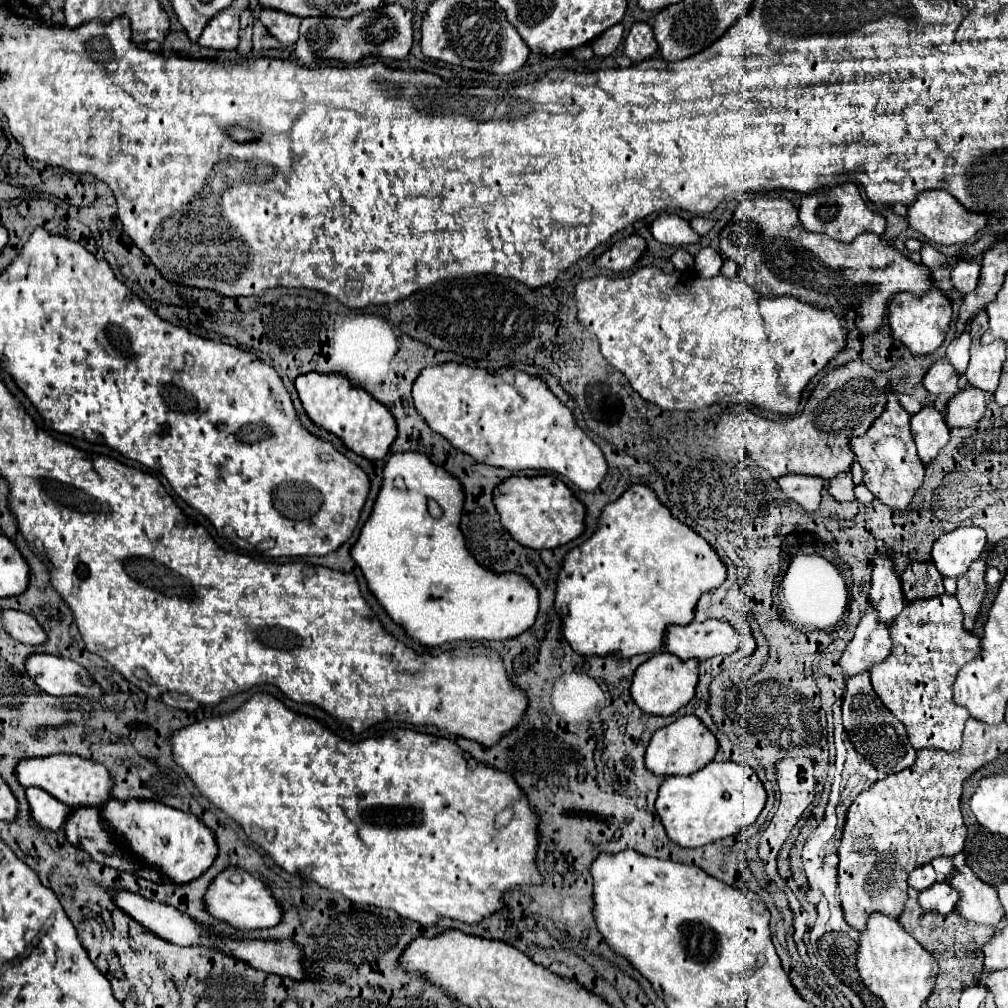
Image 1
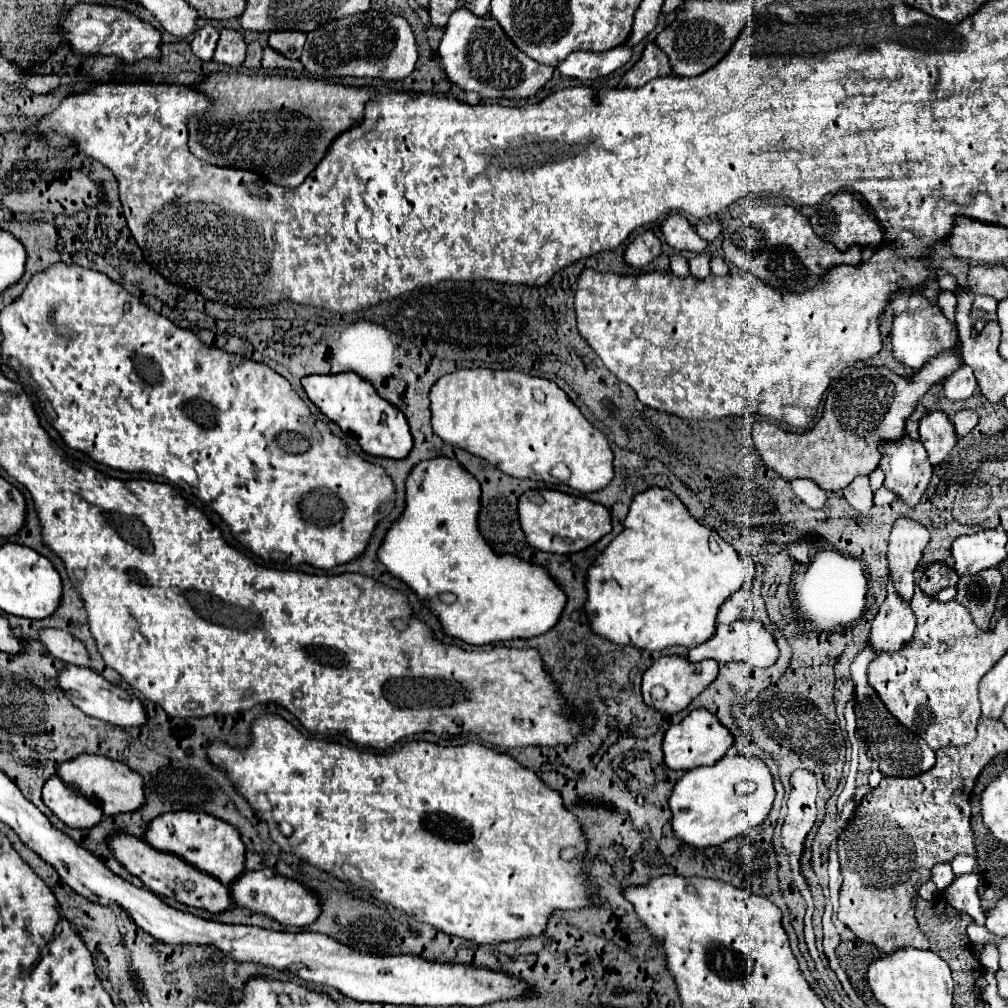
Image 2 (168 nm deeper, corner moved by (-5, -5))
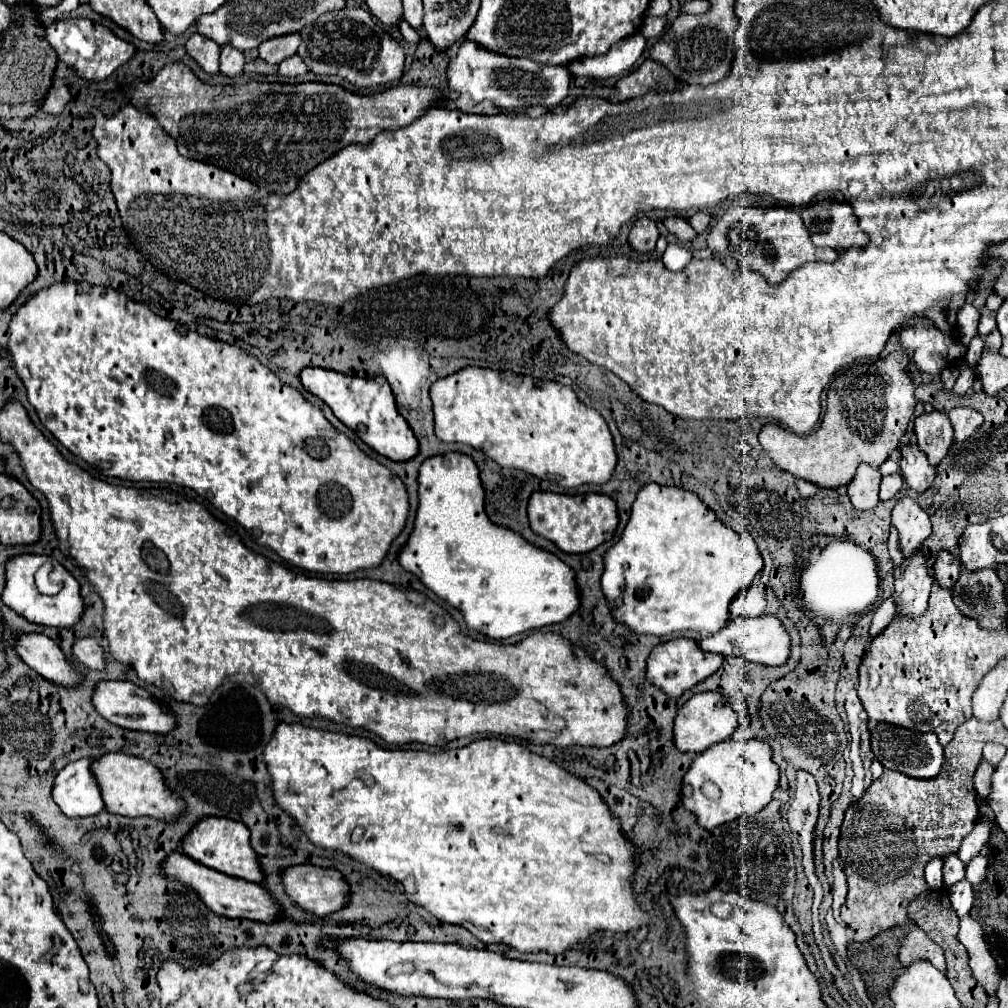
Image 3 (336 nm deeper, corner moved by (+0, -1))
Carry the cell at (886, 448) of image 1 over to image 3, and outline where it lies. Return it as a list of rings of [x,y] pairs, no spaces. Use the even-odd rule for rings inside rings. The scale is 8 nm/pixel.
[[[905,446],[901,450],[901,476],[907,488],[925,492],[927,488],[931,488],[937,470],[927,462],[927,456],[917,450],[917,446]]]

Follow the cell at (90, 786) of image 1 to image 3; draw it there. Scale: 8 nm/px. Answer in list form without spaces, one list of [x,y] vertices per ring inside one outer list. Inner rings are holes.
[[[105,754],[101,758],[97,758],[91,766],[99,786],[101,786],[101,794],[103,794],[103,800],[105,800],[105,808],[113,814],[119,814],[119,816],[129,816],[129,818],[141,818],[141,816],[149,816],[149,818],[155,818],[155,820],[161,820],[161,822],[173,822],[177,820],[187,804],[183,798],[175,796],[167,784],[165,784],[165,778],[163,778],[163,772],[147,762],[145,758],[139,758],[139,756],[131,756],[131,754]]]

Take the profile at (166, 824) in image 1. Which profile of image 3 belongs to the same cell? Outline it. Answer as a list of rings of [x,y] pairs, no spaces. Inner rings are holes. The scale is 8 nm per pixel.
[[[203,818],[193,830],[187,834],[183,842],[183,854],[201,862],[207,868],[223,872],[233,878],[241,878],[247,882],[263,882],[263,870],[259,866],[259,858],[249,844],[249,830],[243,822],[229,818]]]

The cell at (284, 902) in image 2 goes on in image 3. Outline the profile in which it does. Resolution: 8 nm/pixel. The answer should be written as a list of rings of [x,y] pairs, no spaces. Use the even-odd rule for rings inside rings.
[[[313,864],[289,866],[283,872],[283,886],[293,902],[297,902],[301,908],[305,908],[317,916],[327,916],[331,912],[345,908],[351,898],[349,882],[337,868],[323,868],[323,866],[313,866]]]

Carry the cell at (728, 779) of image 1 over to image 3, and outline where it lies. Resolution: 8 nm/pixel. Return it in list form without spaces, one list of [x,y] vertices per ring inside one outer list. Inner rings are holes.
[[[729,738],[707,748],[693,760],[691,768],[683,778],[681,802],[697,816],[699,826],[711,830],[739,816],[755,814],[763,810],[771,802],[771,794],[775,792],[777,786],[779,786],[779,766],[773,762],[771,746],[755,738],[747,738],[747,740]],[[705,782],[717,786],[719,790],[717,798],[709,798],[703,792]]]

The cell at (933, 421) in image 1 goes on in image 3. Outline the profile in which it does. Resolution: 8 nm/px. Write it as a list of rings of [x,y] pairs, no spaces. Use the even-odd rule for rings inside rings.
[[[925,412],[915,418],[915,436],[919,440],[919,448],[927,454],[931,466],[937,466],[949,452],[953,444],[953,428],[943,412]]]

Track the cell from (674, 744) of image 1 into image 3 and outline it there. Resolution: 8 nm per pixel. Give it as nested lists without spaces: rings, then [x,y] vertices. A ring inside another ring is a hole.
[[[719,692],[695,694],[681,706],[681,710],[679,710],[677,718],[675,718],[675,746],[681,752],[699,754],[703,750],[707,750],[709,746],[731,738],[743,718],[745,716],[737,714],[731,708],[731,702],[727,702],[727,698],[723,698],[723,694],[719,694]]]

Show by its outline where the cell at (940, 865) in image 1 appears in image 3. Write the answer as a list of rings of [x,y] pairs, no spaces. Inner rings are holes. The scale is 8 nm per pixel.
[[[984,804],[980,808],[982,814],[982,822],[975,825],[973,832],[961,842],[961,850],[957,852],[959,858],[963,858],[965,862],[969,862],[974,856],[980,854],[985,845],[988,844],[991,833],[991,822],[995,819],[993,810]]]

